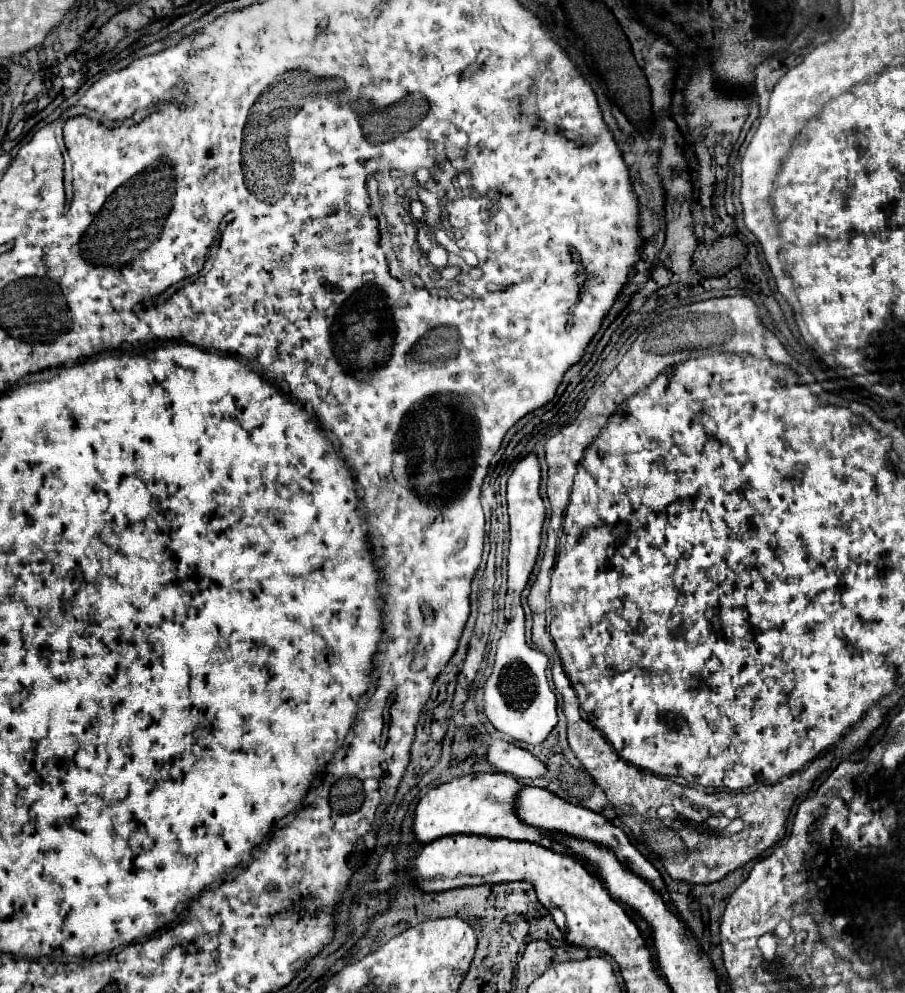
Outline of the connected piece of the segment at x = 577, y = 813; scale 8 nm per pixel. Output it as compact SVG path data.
M524 786L518 796L516 796L516 814L522 822L528 822L530 826L540 826L544 830L556 830L556 832L566 832L570 836L578 836L578 838L584 838L584 840L590 840L590 842L596 842L600 846L606 846L606 848L612 848L616 858L620 858L622 862L626 862L626 866L630 866L630 870L634 870L634 874L642 874L642 878L646 878L646 882L650 882L664 898L664 902L668 904L668 894L666 894L666 886L662 882L662 876L658 874L658 870L630 844L628 836L610 824L608 818L604 818L602 814L596 814L592 810L586 810L582 806L574 806L570 802L564 802L562 798L554 796L552 792L544 790L544 788L528 788Z

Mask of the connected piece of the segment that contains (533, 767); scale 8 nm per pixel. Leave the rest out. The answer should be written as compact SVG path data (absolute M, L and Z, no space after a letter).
M494 740L486 752L486 760L498 772L514 778L538 778L546 774L546 764L534 758L528 750L506 740Z

